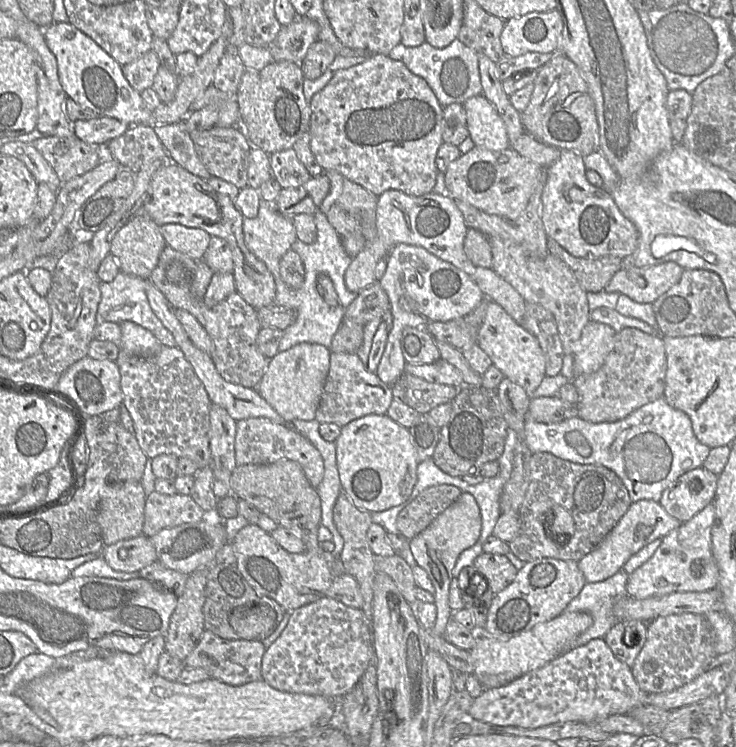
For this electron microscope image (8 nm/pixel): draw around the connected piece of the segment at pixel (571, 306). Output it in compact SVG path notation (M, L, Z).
M495 237L488 238L492 252L491 269L508 282L526 303L541 305L553 314L564 354L573 356L579 349L582 330L591 320L587 292L580 286L573 272L551 254L544 259L532 258L513 242Z

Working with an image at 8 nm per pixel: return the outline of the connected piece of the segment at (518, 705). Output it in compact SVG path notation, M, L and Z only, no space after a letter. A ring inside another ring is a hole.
M599 638L568 650L545 666L529 672L509 684L485 689L473 701L468 714L476 720L491 725L525 729L564 722L595 724L611 715L628 714L633 708L645 704L645 696L646 694L639 688L631 668L619 661L604 639Z

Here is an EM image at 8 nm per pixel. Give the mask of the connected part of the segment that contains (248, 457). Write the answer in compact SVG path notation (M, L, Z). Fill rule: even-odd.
M252 417L237 421L235 461L237 465L272 464L287 458L298 462L310 484L316 488L324 476L324 461L318 449L289 424L279 424L266 417Z

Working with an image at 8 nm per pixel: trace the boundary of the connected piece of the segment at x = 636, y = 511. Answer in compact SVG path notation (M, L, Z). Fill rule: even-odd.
M641 500L632 503L602 542L577 562L578 566L587 582L595 583L606 580L621 571L624 564L633 554L652 541L662 539L681 524L667 513L659 502Z

